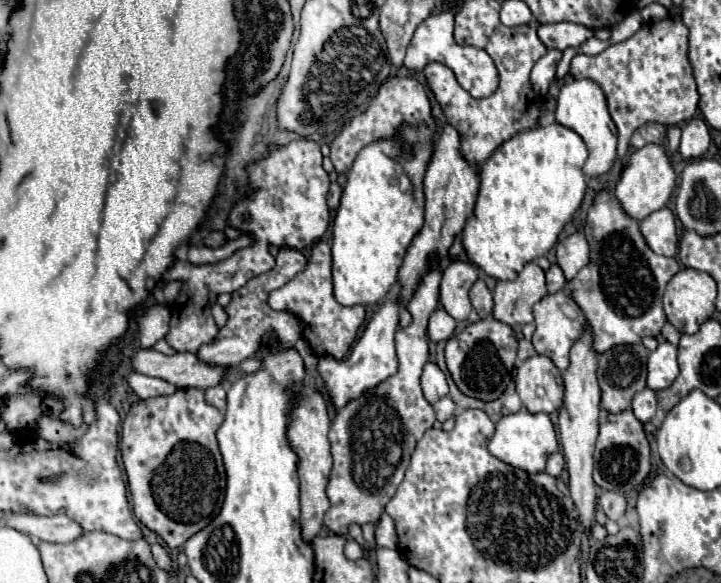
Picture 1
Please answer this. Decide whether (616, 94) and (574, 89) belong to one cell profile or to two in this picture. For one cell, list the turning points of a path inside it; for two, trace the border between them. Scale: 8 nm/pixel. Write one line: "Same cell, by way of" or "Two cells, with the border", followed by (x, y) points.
Two cells, with the border (569, 78), (577, 80), (590, 78), (603, 89), (607, 97), (611, 118), (617, 129), (617, 152), (619, 158)

